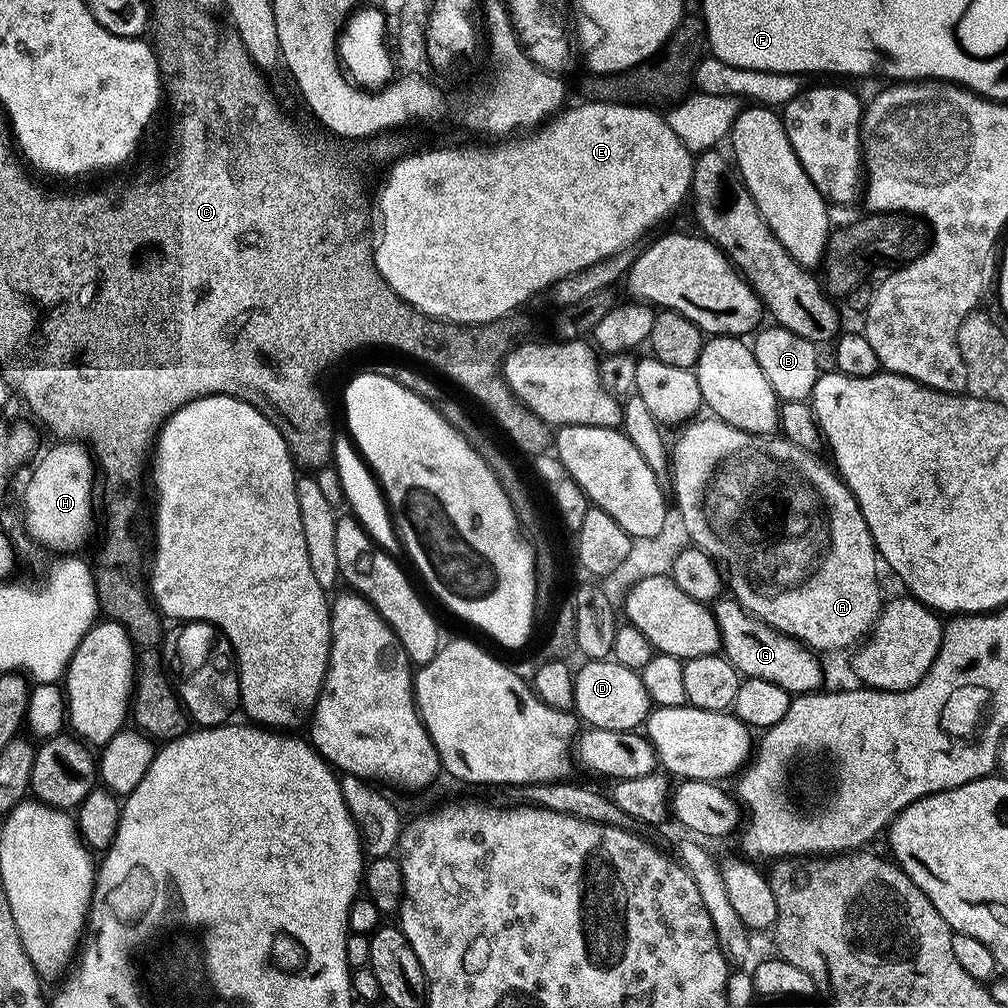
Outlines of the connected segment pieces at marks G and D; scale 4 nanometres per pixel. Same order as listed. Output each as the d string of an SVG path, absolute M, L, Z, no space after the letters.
M720 598L715 601L716 621L724 643L722 652L733 664L744 680L762 679L780 686L793 698L810 696L821 691L824 676L820 673L821 657L790 636L783 636L778 630L753 616L736 598Z
M613 659L589 660L584 666L581 672L575 673L575 715L583 723L585 720L589 729L640 732L654 711L654 703L641 673L626 670L626 666L616 663Z

